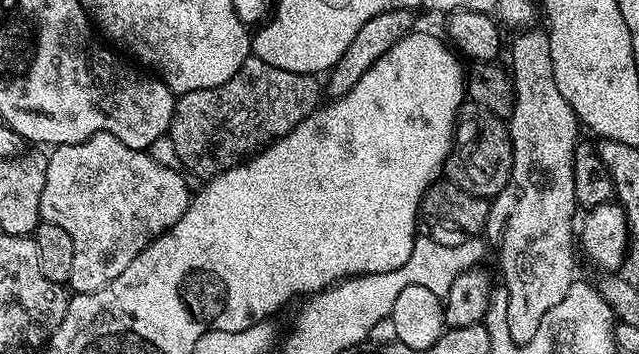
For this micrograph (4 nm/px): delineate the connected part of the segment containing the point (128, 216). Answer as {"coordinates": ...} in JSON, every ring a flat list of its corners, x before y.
{"coordinates":[[97,133,80,143,61,143,52,151,55,152,50,152,47,155,45,190,41,192,39,218,44,223,52,223,53,225,60,226,61,229,65,229,65,233,69,233,69,238,73,241,73,273,69,280,69,287,72,292,96,291,105,285,109,285,109,281,113,281,113,277,121,277,121,273,125,273,125,268,129,265,129,261,133,261,133,257,137,257,137,253,144,251,158,235,170,229,181,217,181,213,185,213,185,209,191,203,192,188,187,188,186,181,182,179,184,176,174,166,171,168,166,167,163,163,158,163,151,156,151,153,147,151,129,149,129,145,125,145,125,141,117,141,117,137,113,137,109,133]]}

